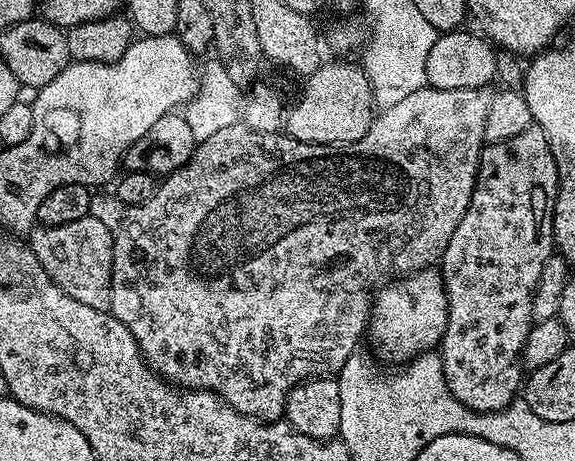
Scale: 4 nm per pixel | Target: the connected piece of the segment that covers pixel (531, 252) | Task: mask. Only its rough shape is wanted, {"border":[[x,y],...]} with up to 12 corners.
{"border":[[535,124],[481,151],[439,263],[450,392],[523,386],[555,253],[557,165]]}

